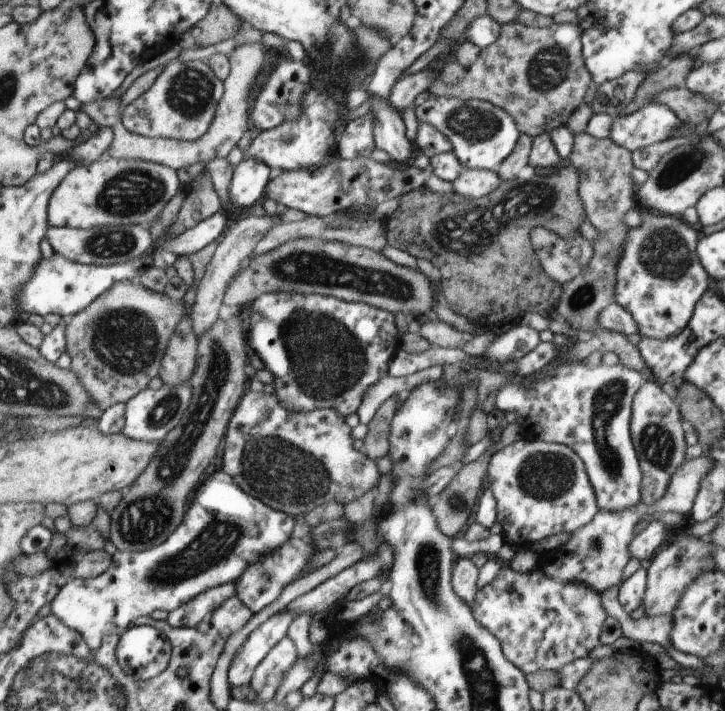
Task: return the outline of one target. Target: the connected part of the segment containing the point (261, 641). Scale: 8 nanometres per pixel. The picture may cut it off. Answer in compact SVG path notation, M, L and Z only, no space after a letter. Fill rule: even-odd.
M278 612L246 638L240 654L233 657L227 673L231 688L250 685L256 668L265 660L268 652L287 636L295 618L293 613Z

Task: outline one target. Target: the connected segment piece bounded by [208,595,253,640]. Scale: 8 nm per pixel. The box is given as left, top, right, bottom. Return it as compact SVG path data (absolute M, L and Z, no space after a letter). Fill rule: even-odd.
M234 595L223 601L223 604L212 612L208 620L225 640L230 634L239 630L251 617L252 612Z

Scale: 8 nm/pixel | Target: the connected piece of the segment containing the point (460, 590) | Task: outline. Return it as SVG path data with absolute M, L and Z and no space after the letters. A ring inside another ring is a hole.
M462 557L454 564L451 584L454 593L470 610L474 605L478 589L479 569L467 558Z

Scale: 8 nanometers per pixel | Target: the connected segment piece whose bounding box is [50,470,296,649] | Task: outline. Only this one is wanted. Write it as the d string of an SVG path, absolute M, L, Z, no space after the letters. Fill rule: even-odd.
M218 470L218 472L212 474L208 480L204 480L202 486L197 487L196 494L194 494L194 500L192 500L190 508L186 510L180 526L177 526L170 533L170 536L167 536L167 539L164 542L161 542L158 546L153 546L153 548L146 551L117 551L112 556L111 566L101 576L90 579L80 579L79 577L73 576L65 586L60 588L56 597L50 602L50 610L52 611L52 615L55 615L67 628L80 633L80 636L82 636L82 639L88 644L90 649L98 649L106 636L117 635L119 638L122 637L130 628L129 625L139 617L152 615L155 610L163 610L166 611L166 613L170 613L181 605L187 604L190 600L193 600L198 596L198 594L201 594L206 590L221 586L225 583L235 582L251 563L254 563L269 551L278 549L282 544L286 544L288 538L290 538L292 532L294 532L294 526L296 526L294 517L285 512L274 510L273 508L266 506L263 502L260 502L257 498L250 496L250 494L246 494L246 492L234 482L234 479L229 474L224 474L224 472Z

